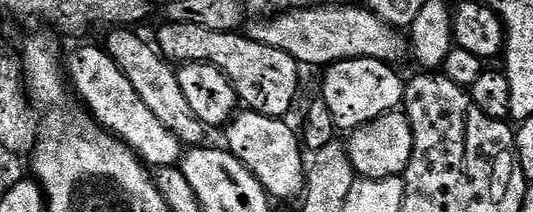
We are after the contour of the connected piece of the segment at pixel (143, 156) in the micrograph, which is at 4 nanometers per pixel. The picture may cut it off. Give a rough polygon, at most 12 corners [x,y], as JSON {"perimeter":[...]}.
{"perimeter":[[101,46],[68,55],[68,83],[98,126],[147,167],[183,143]]}

